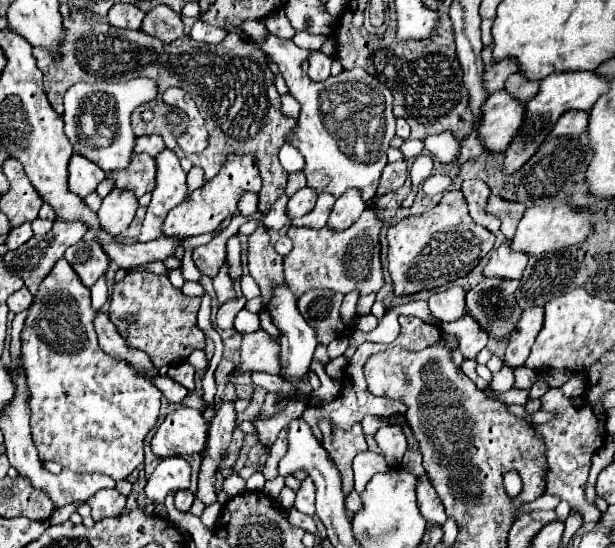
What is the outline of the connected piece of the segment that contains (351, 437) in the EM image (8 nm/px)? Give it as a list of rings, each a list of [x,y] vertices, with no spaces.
[[[321,420],[319,426],[323,432],[323,444],[325,444],[327,452],[331,452],[331,458],[335,460],[337,468],[341,470],[343,492],[347,494],[353,488],[351,462],[353,462],[357,452],[367,450],[367,442],[365,442],[365,434],[361,430],[361,424],[355,424],[347,432],[331,426],[331,422],[327,422],[327,420]]]

